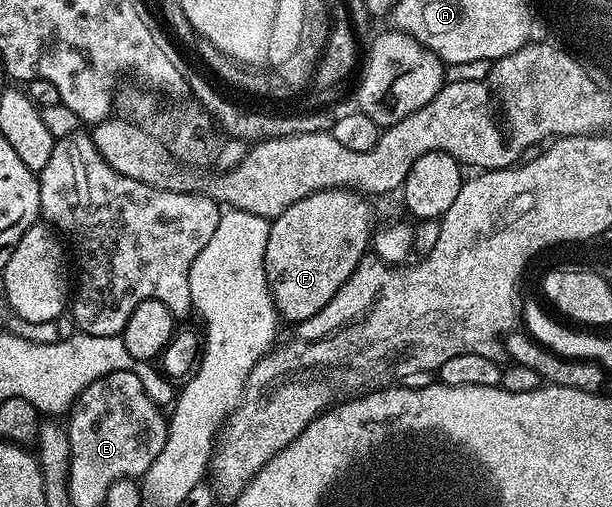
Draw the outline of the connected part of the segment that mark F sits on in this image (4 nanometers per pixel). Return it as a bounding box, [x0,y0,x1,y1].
[264,189,374,323]

